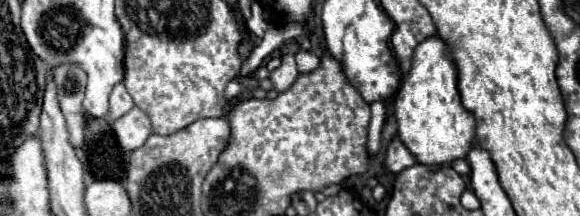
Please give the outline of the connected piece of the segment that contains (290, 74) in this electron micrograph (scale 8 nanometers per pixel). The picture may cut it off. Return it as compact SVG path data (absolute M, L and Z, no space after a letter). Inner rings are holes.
M284 54L282 64L270 74L270 80L272 80L276 92L284 92L286 88L290 88L296 78L298 78L298 68L296 68L294 54Z

